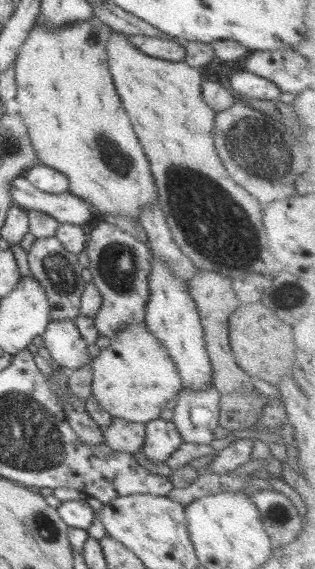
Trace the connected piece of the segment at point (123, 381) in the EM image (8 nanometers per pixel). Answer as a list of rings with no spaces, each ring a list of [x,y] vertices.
[[[146,322],[127,326],[111,340],[110,346],[96,349],[89,365],[93,374],[92,398],[112,418],[146,424],[157,419],[168,402],[181,393],[182,379],[176,365],[166,347],[148,332]]]

